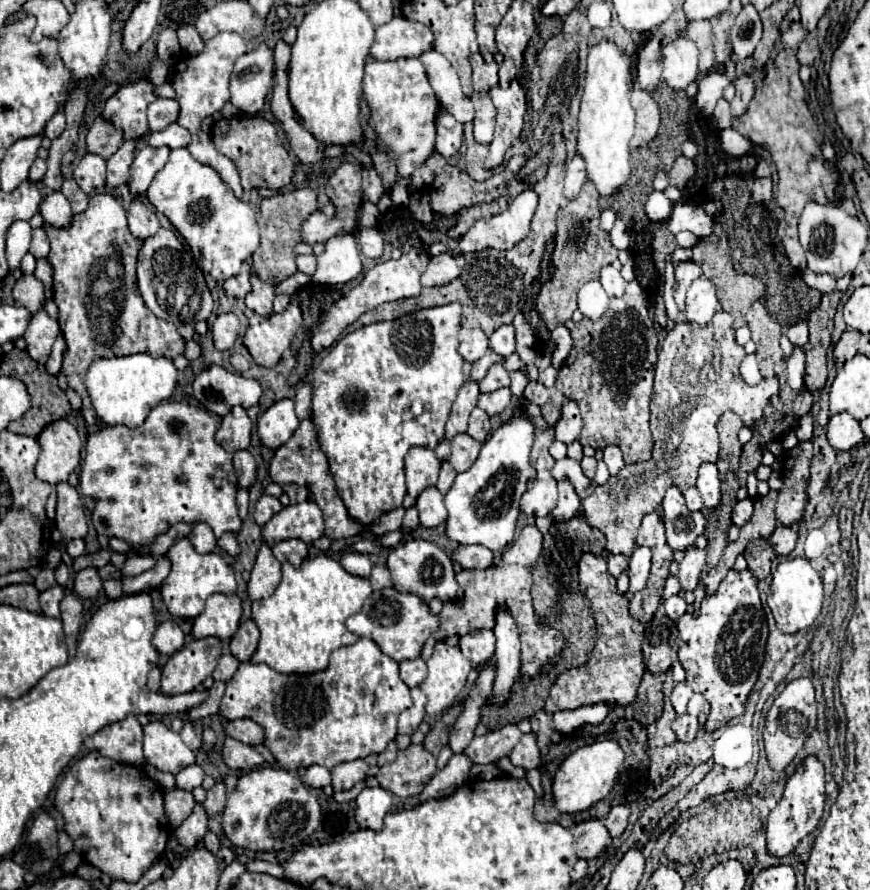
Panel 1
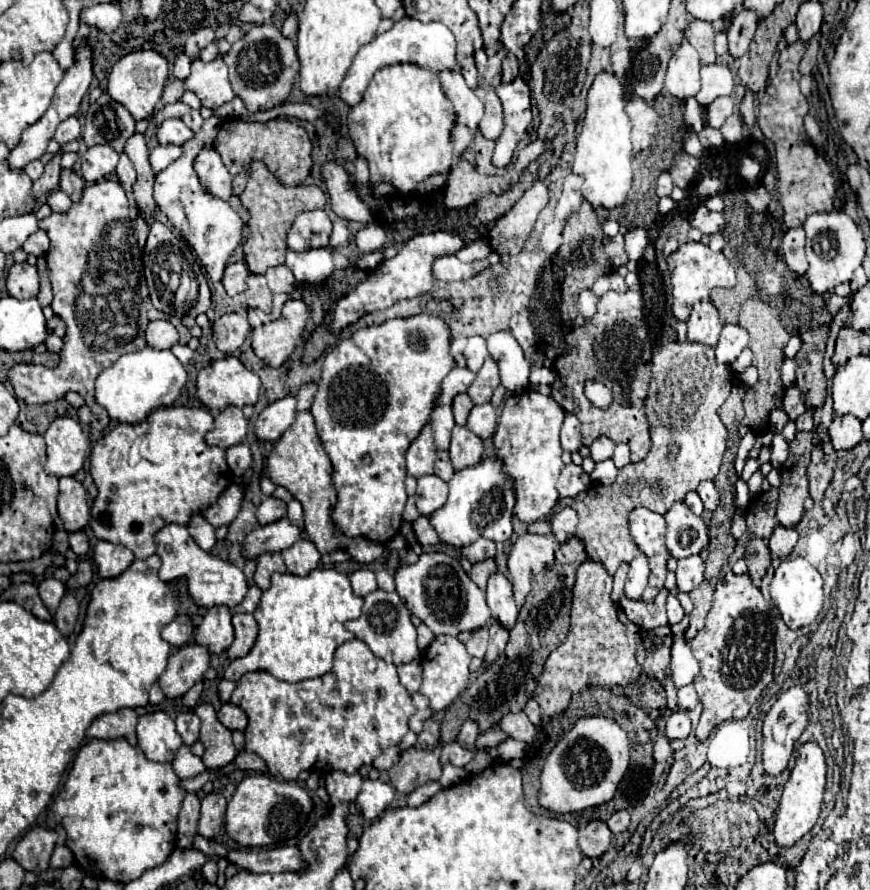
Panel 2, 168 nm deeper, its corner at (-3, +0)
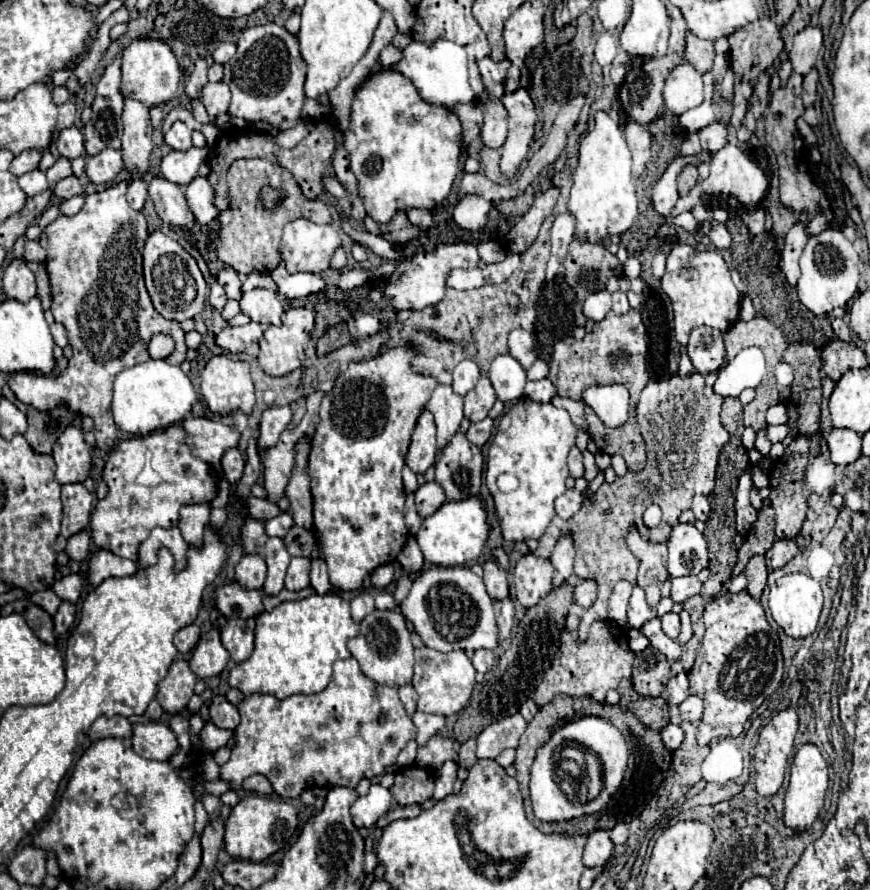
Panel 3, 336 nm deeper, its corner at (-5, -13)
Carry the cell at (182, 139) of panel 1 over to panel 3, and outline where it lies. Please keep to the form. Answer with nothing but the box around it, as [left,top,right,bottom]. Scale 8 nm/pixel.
[164,122,192,152]

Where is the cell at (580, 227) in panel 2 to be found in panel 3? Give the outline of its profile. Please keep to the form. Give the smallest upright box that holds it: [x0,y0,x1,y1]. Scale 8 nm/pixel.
[564,238,622,326]

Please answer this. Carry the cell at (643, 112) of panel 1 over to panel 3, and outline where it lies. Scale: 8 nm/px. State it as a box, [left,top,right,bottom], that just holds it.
[626,122,652,178]

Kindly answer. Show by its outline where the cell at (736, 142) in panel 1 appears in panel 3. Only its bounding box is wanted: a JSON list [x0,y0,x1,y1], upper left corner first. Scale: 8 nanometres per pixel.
[652,150,710,216]

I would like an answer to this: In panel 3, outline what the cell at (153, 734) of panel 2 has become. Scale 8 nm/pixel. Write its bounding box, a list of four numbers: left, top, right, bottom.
[132,722,178,762]

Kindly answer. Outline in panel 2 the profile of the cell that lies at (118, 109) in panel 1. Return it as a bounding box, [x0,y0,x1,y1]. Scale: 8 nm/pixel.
[108,49,170,121]

